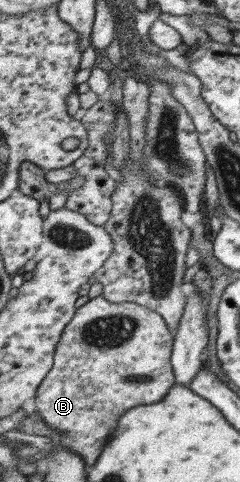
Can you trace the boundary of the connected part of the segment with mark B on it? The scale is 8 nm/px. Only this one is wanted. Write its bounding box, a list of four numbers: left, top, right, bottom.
[30,295,174,465]

